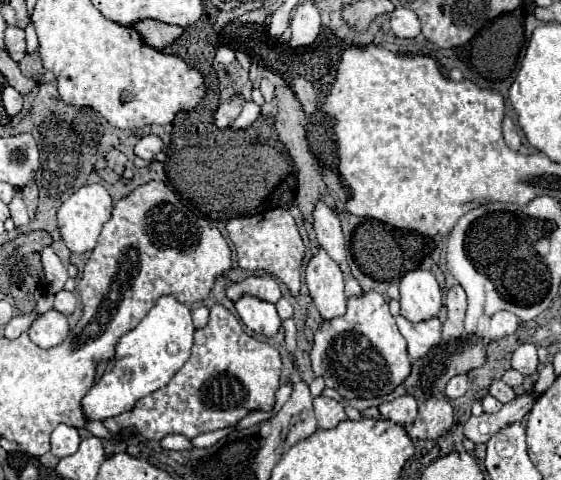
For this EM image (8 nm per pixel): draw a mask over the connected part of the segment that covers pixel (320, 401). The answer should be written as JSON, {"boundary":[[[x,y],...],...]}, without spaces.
{"boundary":[[[317,396],[313,400],[313,408],[315,408],[317,424],[319,424],[321,430],[335,428],[339,422],[343,422],[347,418],[345,410],[343,410],[343,404],[333,400],[333,398],[327,398],[327,396]]]}

